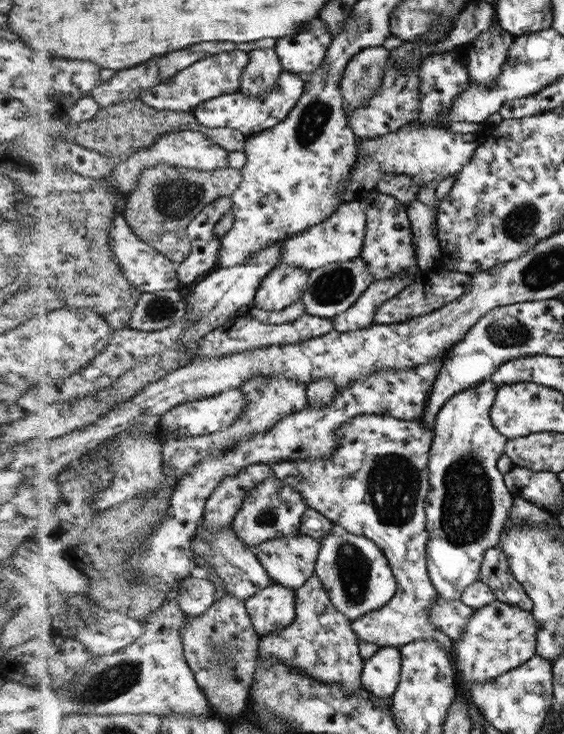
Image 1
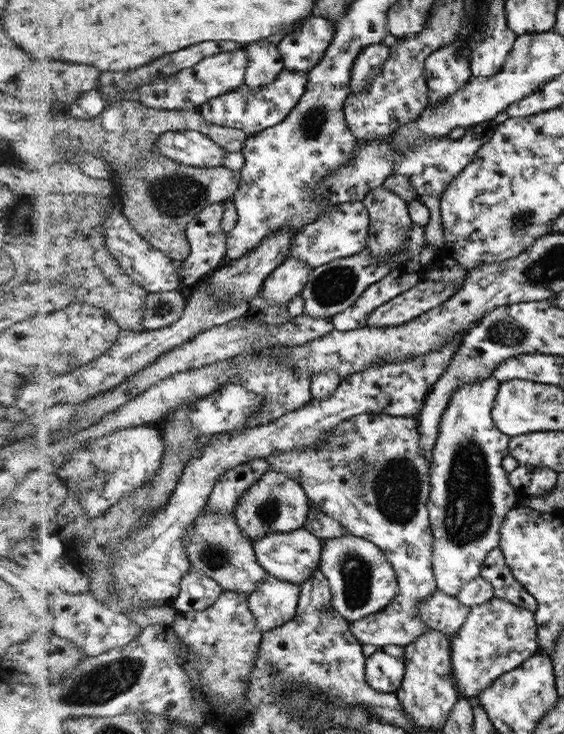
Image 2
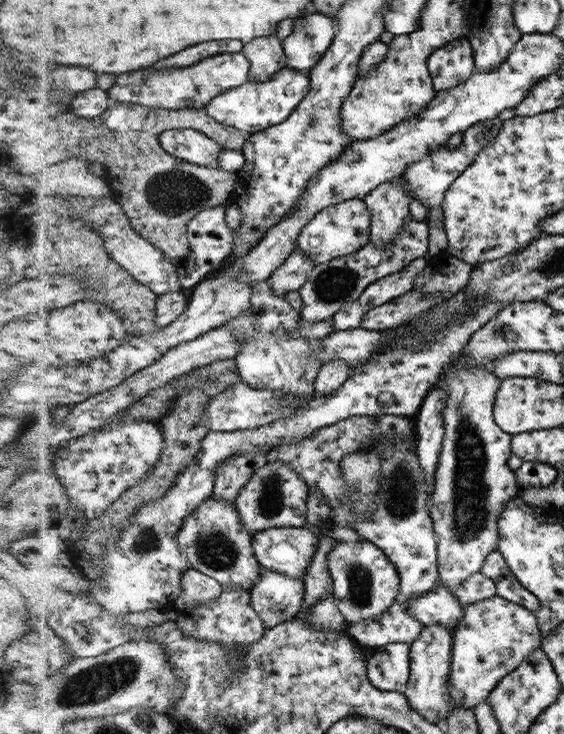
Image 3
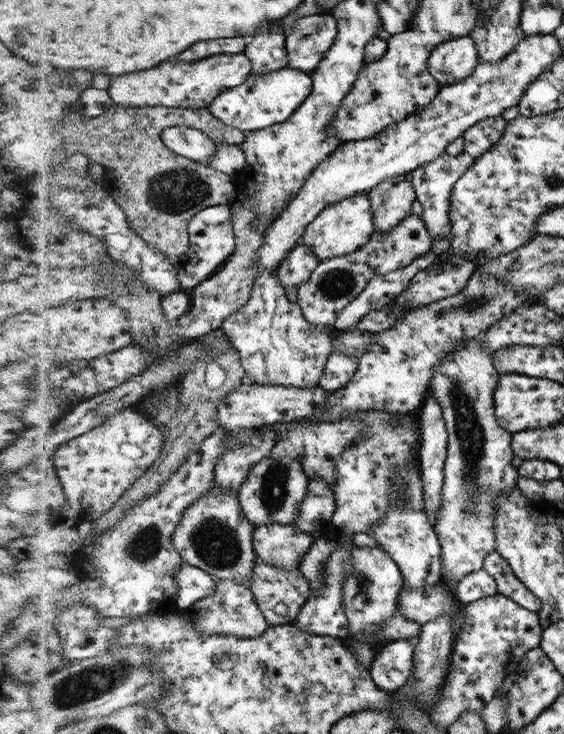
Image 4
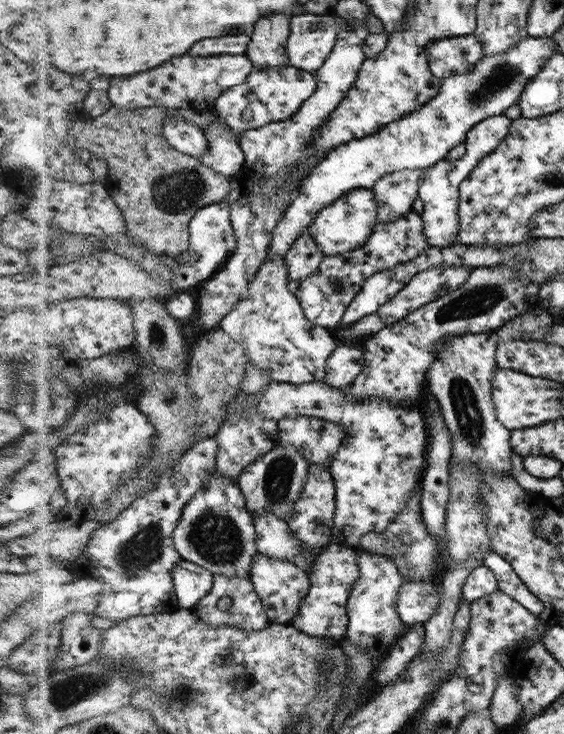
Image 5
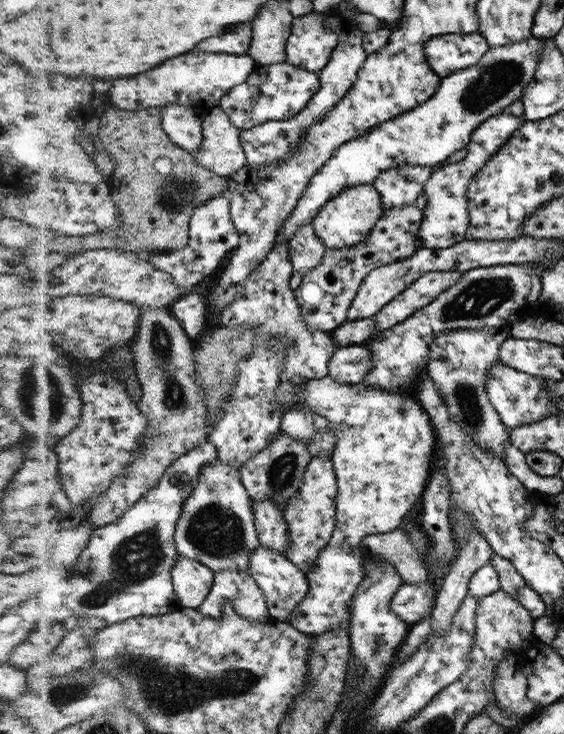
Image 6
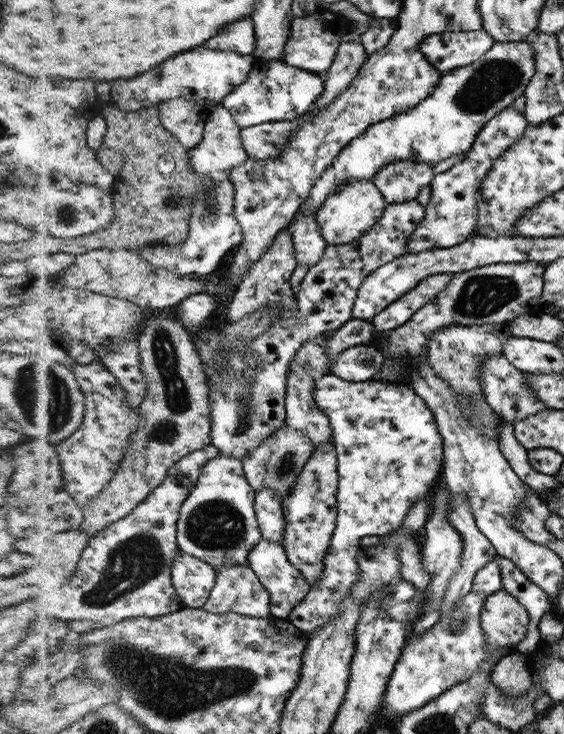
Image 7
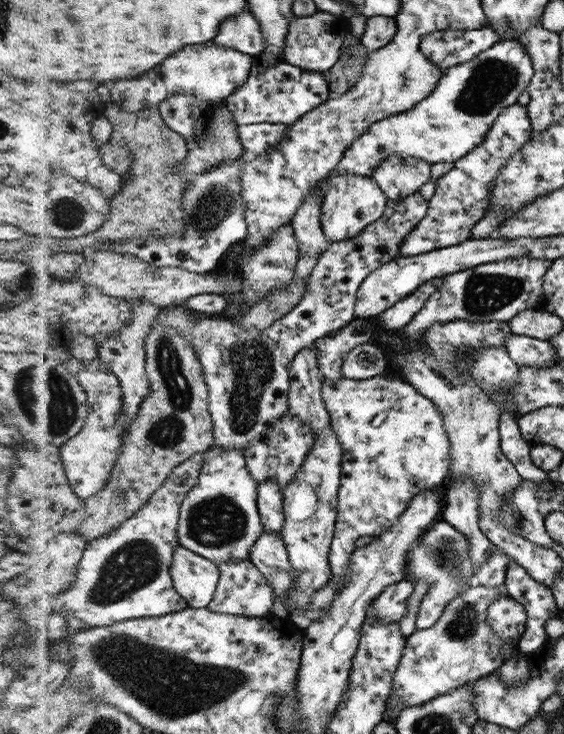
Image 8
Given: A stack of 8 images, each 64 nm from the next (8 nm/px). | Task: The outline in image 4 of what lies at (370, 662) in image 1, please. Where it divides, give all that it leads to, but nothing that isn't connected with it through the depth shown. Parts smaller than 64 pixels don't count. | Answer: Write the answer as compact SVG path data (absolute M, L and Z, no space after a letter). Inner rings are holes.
M419 636L401 638L380 648L369 668L373 683L382 690L403 688L412 678L415 646Z

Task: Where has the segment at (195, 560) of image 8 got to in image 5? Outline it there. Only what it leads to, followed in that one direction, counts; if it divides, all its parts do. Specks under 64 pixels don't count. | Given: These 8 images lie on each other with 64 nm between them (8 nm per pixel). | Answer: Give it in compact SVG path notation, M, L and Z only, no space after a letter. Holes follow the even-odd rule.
M186 560L174 570L174 576L177 596L184 609L194 610L212 593L215 586L216 574Z

